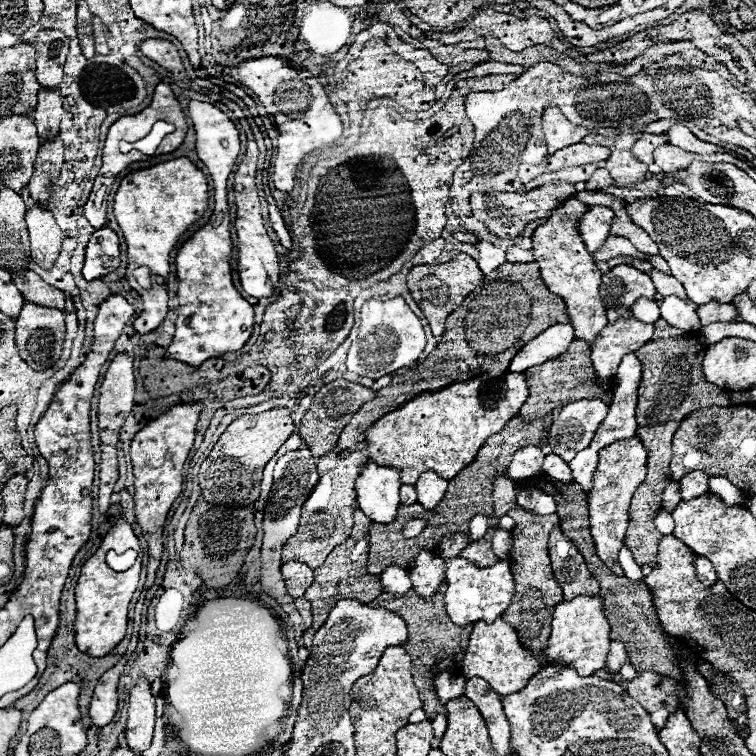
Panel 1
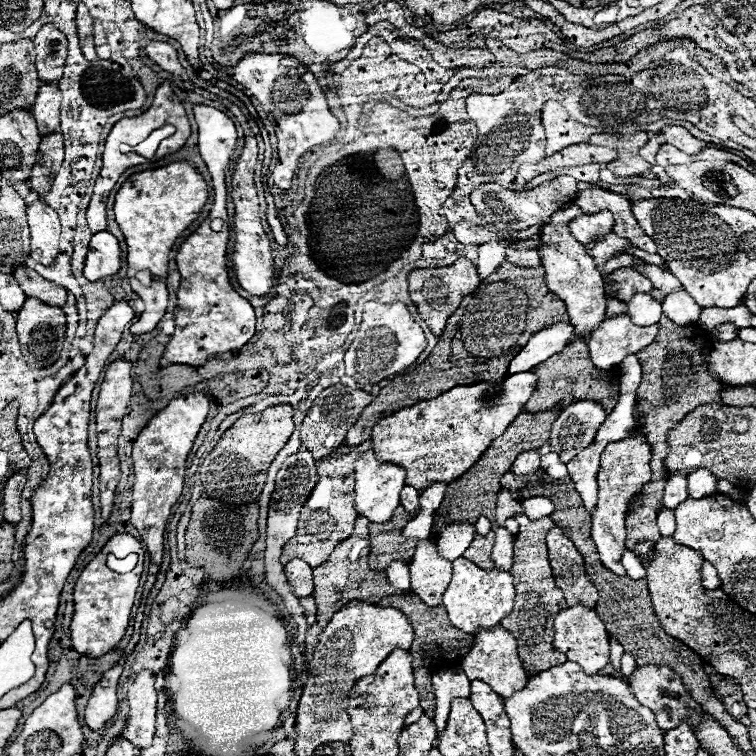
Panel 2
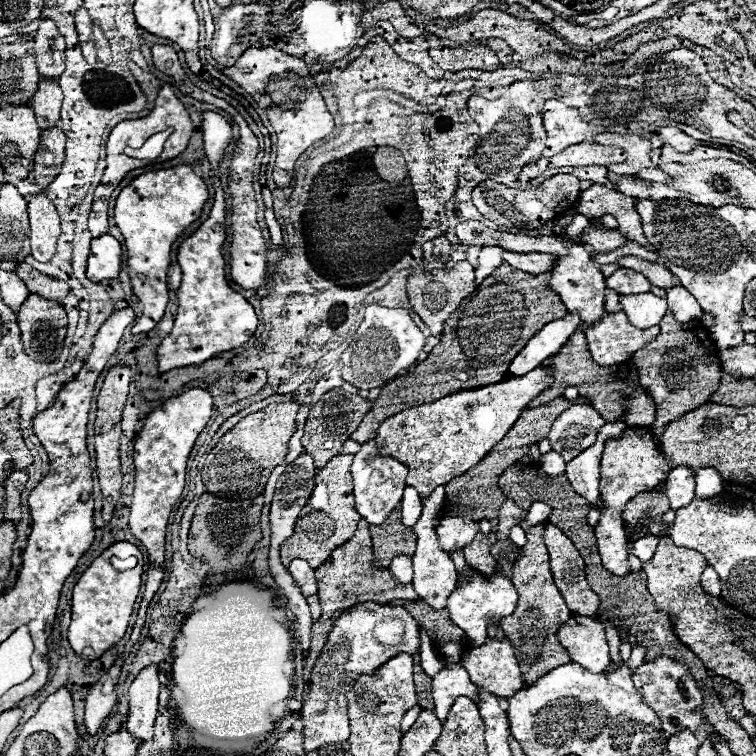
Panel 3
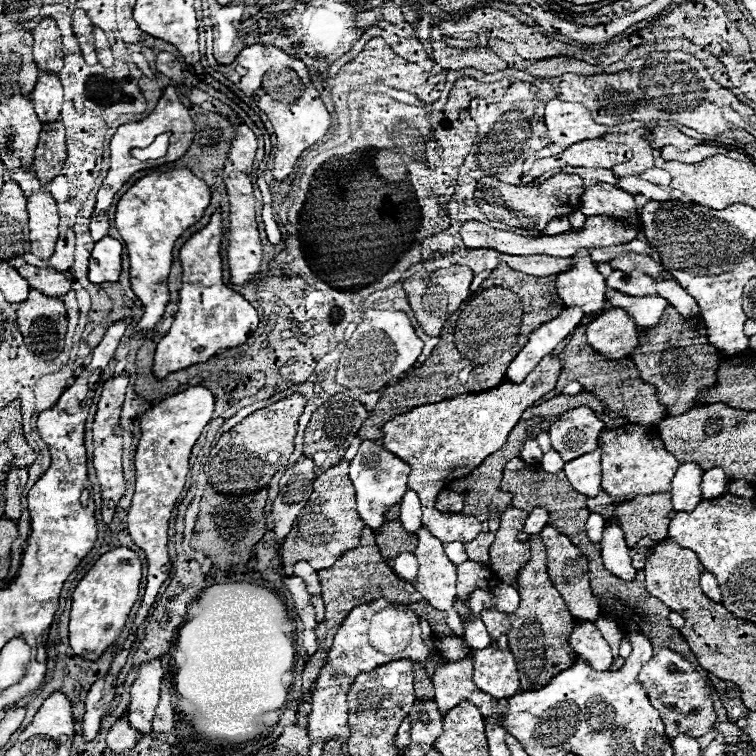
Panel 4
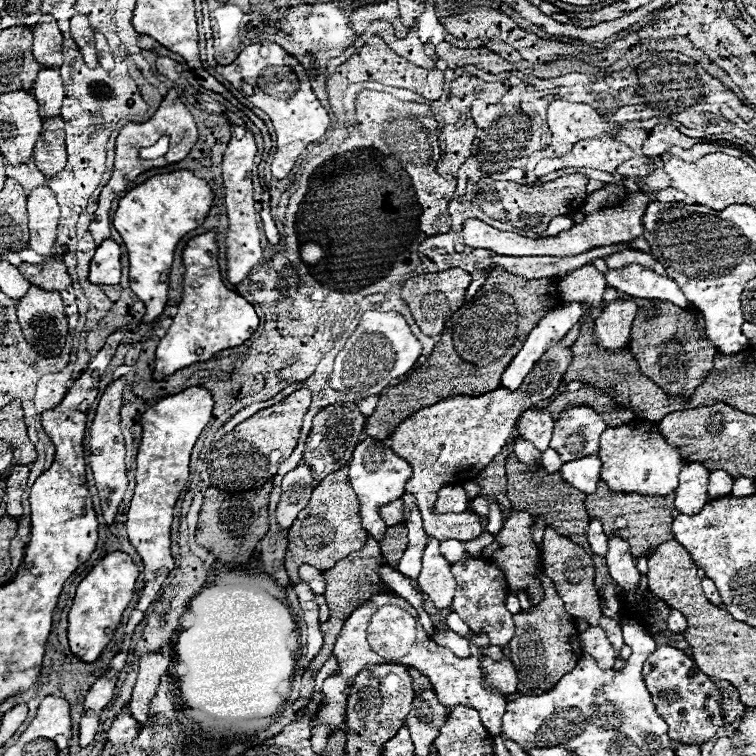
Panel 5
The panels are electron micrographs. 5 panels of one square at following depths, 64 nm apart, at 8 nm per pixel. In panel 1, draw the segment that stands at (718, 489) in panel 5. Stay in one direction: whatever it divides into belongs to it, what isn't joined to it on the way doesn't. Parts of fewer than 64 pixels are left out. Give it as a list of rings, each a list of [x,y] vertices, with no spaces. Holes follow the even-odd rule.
[[[694,470],[690,474],[686,474],[682,480],[680,480],[680,496],[682,500],[692,500],[700,494],[708,492],[708,476],[700,470]]]

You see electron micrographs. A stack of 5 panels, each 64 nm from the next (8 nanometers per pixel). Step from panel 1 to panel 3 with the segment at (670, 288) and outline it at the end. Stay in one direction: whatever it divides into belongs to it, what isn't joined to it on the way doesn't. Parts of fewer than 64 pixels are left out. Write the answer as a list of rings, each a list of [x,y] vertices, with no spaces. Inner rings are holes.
[[[624,256],[618,260],[618,264],[622,268],[630,268],[634,272],[644,274],[658,288],[670,288],[670,286],[678,284],[678,280],[664,266],[660,266],[656,262],[648,262],[644,258],[636,258],[636,256]]]

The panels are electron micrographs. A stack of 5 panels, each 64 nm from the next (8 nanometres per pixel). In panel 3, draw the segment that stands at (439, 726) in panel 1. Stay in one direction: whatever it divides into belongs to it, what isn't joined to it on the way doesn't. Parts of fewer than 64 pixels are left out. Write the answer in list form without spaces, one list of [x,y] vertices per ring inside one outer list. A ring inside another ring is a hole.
[[[446,664],[432,678],[432,698],[436,704],[434,712],[442,724],[458,696],[468,696],[470,700],[478,702],[476,686],[470,682],[466,668],[462,664]]]

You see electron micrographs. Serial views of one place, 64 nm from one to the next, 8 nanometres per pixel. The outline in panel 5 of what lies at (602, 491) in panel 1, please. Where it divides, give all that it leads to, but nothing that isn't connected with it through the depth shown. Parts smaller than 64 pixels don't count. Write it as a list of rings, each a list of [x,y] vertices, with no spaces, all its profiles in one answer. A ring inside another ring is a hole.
[[[632,420],[630,424],[618,428],[606,428],[600,436],[600,452],[602,460],[602,480],[608,484],[612,492],[638,492],[648,496],[666,496],[676,490],[678,474],[684,466],[678,450],[662,438],[656,422]],[[620,536],[608,538],[608,552],[606,552],[606,566],[610,576],[626,590],[632,590],[640,582],[640,572],[634,566],[634,558],[630,554],[628,542]]]

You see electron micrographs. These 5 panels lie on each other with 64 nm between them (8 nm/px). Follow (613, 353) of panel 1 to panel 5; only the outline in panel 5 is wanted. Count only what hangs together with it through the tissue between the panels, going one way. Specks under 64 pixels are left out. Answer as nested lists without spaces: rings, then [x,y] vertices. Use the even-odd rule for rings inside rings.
[[[618,300],[604,306],[600,318],[594,320],[594,340],[600,348],[628,348],[630,328],[636,316],[634,300]]]

